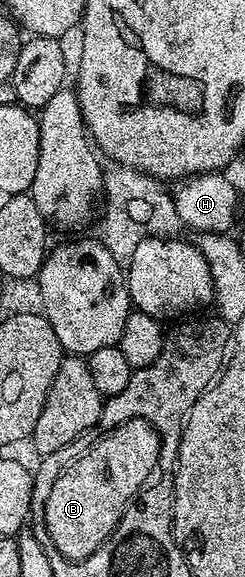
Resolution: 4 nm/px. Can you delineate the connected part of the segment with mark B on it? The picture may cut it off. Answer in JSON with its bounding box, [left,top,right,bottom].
[44,416,162,560]

